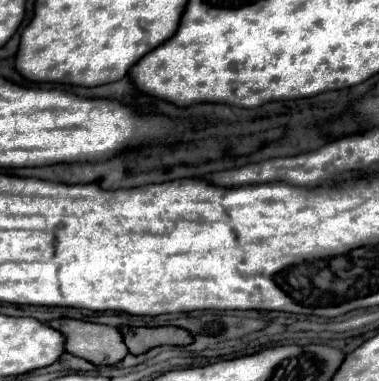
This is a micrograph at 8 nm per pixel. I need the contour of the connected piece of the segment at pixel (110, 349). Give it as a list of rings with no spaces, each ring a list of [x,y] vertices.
[[[54,318],[48,326],[64,336],[66,352],[92,364],[114,364],[128,354],[118,328],[74,318]]]

